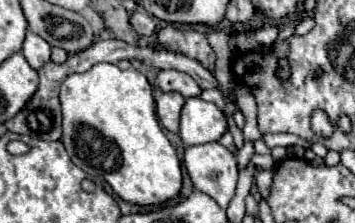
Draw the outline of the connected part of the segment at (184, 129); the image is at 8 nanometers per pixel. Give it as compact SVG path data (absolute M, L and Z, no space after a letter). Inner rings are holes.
M200 96L186 100L178 132L186 146L216 142L224 132L226 132L226 118L216 104L204 102Z

